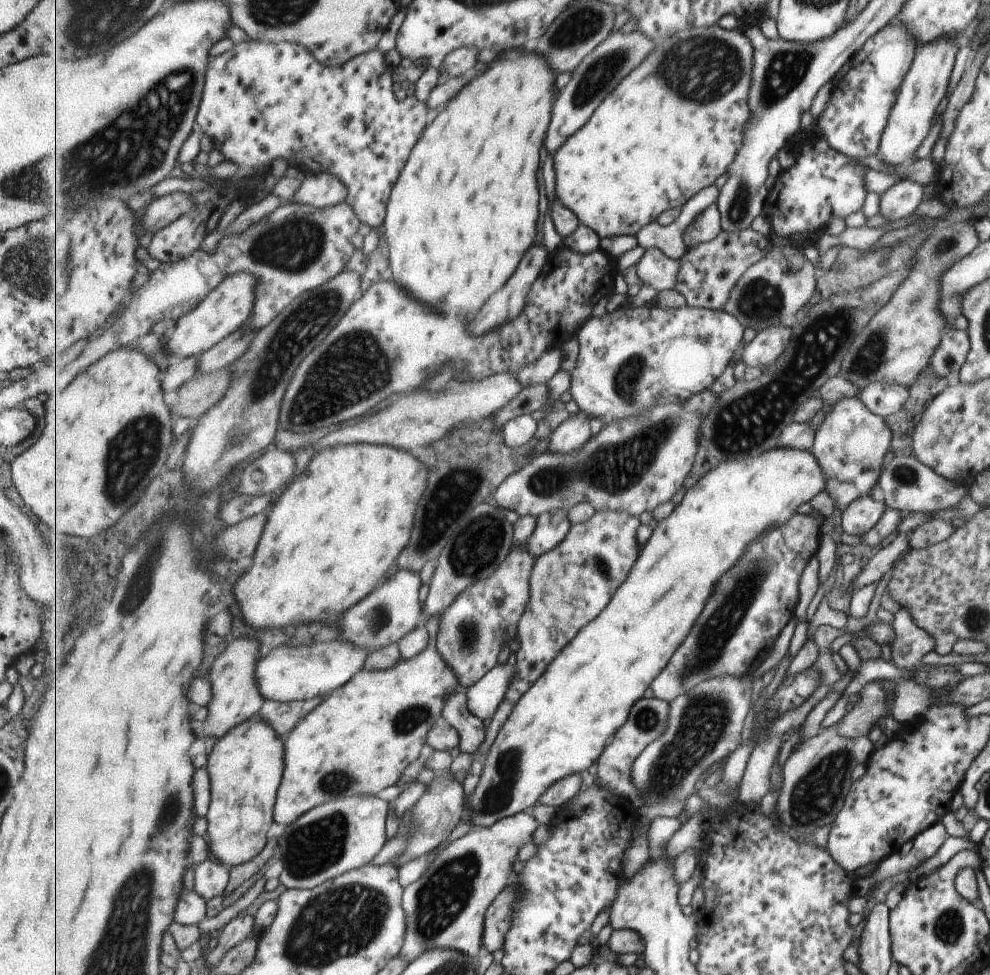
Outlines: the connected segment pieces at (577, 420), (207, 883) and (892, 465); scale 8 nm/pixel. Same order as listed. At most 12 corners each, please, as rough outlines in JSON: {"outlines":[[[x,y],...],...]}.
{"outlines":[[[580,408],[553,434],[551,450],[571,453],[592,436],[592,417]],[[194,862],[195,889],[207,901],[224,896],[231,869],[224,862]],[[892,456],[877,484],[887,508],[934,512],[969,486],[915,456]]]}

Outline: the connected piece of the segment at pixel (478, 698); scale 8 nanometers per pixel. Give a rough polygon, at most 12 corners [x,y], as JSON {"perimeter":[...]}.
{"perimeter":[[517,653],[477,685],[469,707],[482,720],[497,716],[519,674]]}

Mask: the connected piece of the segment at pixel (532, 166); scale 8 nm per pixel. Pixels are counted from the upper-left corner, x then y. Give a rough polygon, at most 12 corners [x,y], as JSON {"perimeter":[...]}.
{"perimeter":[[504,52],[430,122],[394,278],[478,316],[538,236],[558,98]]}

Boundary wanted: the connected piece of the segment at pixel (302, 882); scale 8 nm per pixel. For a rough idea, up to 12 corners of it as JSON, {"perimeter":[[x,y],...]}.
{"perimeter":[[336,799],[287,825],[280,882],[314,890],[374,862],[391,801]]}

